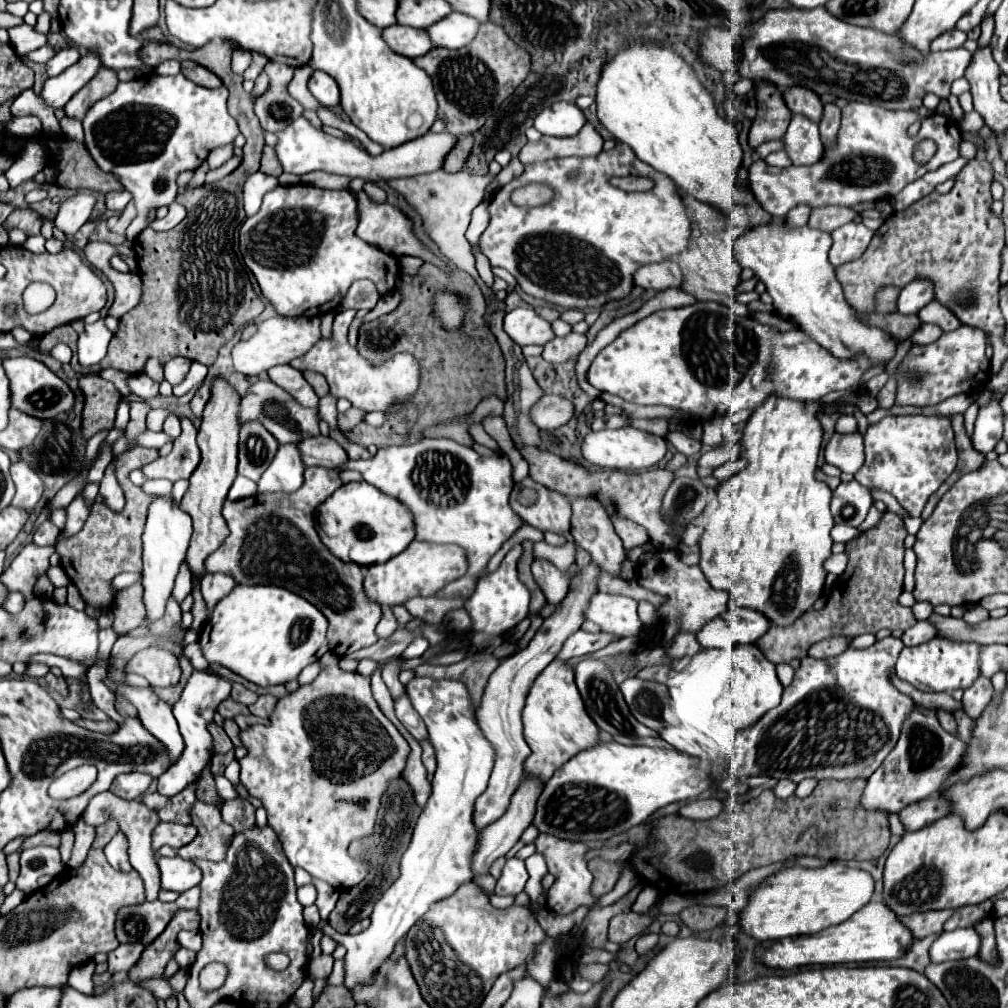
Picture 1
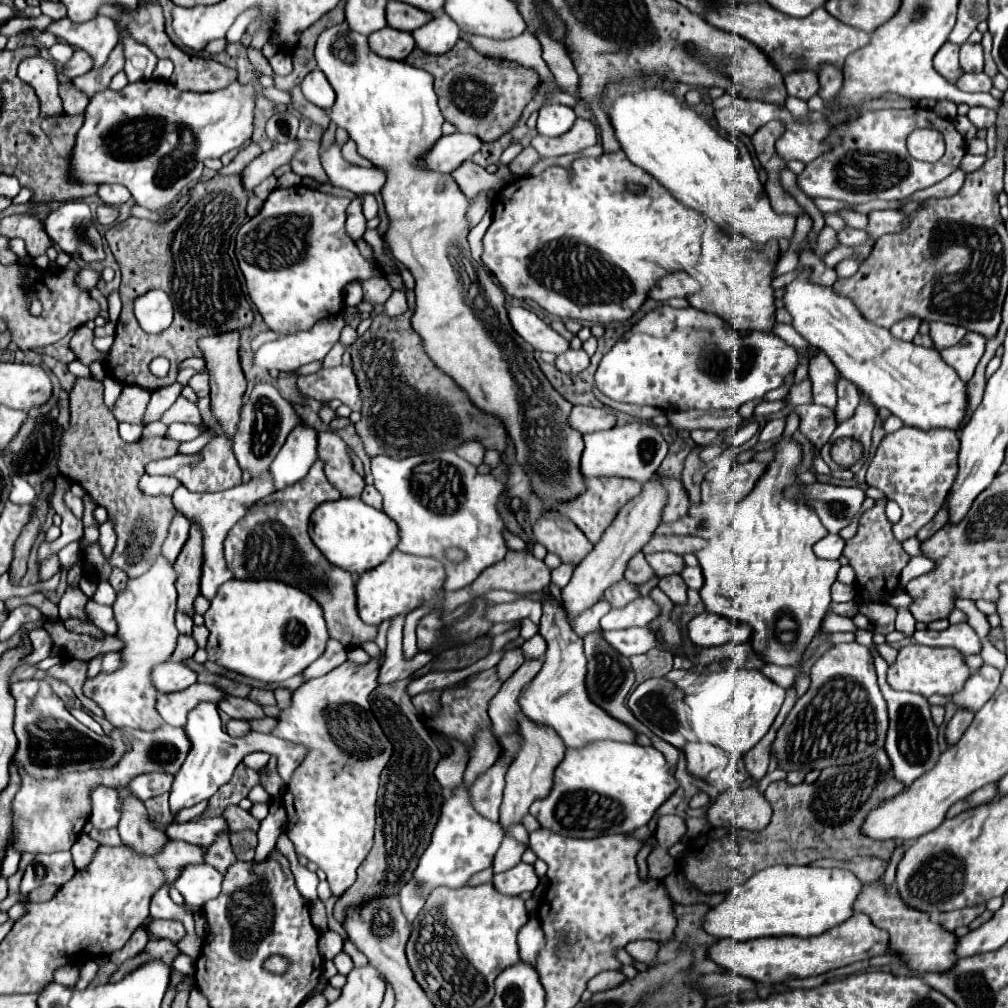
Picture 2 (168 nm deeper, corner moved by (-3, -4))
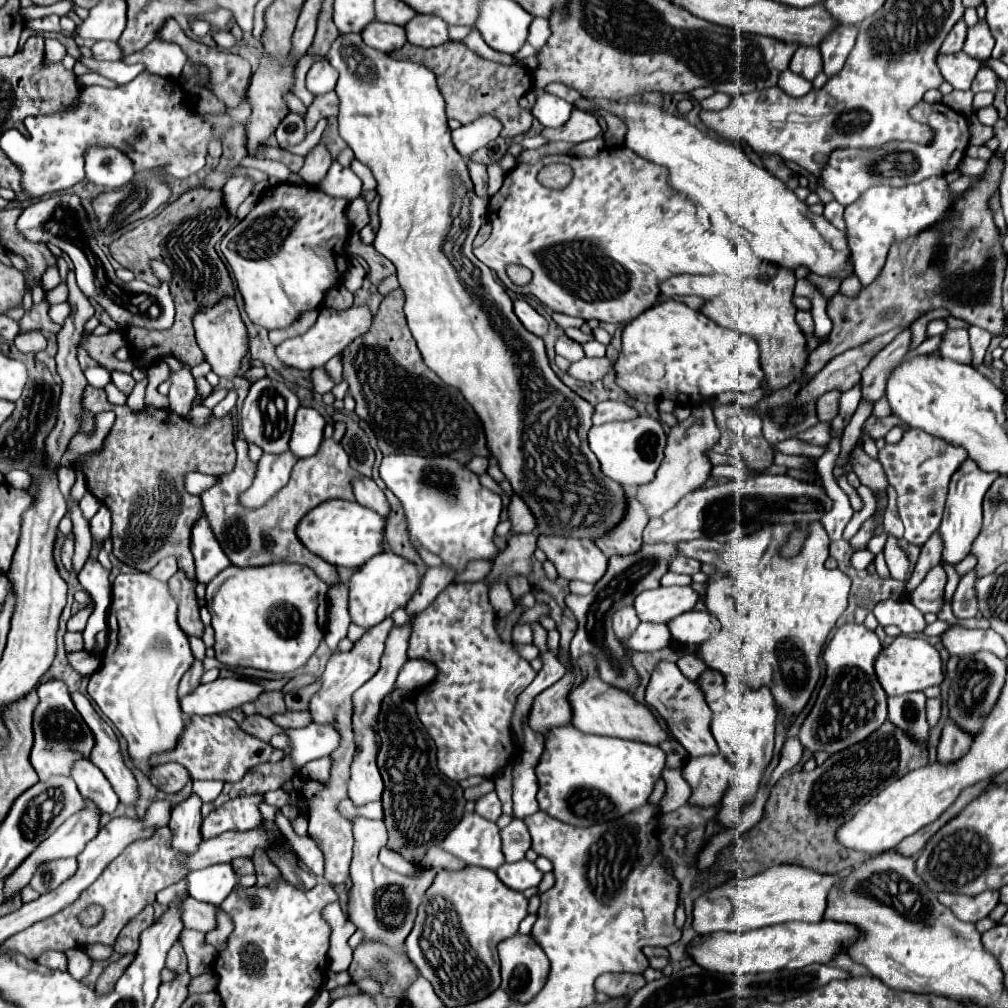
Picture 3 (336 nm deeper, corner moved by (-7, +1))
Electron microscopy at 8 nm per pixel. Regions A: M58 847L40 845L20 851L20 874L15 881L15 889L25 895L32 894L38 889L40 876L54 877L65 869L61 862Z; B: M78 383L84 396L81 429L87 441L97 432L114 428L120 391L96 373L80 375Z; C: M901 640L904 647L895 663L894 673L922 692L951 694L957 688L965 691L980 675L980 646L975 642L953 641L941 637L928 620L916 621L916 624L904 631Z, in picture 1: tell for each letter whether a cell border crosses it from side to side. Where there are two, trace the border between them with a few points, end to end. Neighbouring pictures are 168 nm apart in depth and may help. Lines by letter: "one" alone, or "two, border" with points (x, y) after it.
A: one
B: one
C: two, border (938, 635), (917, 645), (904, 647)

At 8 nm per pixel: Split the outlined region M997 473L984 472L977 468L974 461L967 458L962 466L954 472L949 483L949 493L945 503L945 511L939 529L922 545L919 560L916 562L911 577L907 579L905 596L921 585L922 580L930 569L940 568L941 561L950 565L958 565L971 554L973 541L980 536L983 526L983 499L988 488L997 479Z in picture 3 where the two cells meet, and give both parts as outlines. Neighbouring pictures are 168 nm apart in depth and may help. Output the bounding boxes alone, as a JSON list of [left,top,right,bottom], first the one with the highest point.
[[937,458,997,566],[905,530,941,597]]

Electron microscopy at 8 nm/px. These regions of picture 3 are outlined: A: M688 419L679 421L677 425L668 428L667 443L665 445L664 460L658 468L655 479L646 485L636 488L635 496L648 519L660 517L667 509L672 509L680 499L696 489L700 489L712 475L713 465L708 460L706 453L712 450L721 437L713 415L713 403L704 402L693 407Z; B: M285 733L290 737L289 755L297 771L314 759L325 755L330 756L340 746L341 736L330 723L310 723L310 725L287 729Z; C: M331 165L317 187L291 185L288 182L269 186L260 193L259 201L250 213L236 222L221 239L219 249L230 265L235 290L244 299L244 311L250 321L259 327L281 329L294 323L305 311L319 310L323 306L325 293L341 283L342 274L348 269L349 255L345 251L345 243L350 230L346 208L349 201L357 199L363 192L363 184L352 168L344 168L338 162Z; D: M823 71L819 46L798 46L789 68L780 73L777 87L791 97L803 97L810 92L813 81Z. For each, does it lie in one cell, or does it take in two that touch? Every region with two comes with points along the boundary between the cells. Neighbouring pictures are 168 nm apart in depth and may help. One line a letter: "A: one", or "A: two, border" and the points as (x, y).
A: one
B: one
C: two, border (316, 189), (330, 196), (344, 198), (348, 201)
D: two, border (788, 68), (800, 74), (811, 81)

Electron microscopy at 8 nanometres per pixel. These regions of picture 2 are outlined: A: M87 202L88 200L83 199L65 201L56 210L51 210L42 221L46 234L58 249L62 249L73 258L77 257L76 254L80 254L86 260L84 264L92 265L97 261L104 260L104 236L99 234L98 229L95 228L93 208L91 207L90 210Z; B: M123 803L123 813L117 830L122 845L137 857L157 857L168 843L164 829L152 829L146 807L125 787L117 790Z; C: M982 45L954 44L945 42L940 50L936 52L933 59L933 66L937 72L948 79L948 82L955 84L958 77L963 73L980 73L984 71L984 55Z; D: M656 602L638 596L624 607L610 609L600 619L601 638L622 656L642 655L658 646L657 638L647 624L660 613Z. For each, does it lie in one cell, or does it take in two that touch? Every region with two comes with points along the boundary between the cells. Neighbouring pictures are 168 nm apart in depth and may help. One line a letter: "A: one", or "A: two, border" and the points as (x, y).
A: one
B: one
C: two, border (960, 45), (958, 48), (958, 67), (962, 73)
D: two, border (646, 627), (633, 626), (631, 628), (601, 631)

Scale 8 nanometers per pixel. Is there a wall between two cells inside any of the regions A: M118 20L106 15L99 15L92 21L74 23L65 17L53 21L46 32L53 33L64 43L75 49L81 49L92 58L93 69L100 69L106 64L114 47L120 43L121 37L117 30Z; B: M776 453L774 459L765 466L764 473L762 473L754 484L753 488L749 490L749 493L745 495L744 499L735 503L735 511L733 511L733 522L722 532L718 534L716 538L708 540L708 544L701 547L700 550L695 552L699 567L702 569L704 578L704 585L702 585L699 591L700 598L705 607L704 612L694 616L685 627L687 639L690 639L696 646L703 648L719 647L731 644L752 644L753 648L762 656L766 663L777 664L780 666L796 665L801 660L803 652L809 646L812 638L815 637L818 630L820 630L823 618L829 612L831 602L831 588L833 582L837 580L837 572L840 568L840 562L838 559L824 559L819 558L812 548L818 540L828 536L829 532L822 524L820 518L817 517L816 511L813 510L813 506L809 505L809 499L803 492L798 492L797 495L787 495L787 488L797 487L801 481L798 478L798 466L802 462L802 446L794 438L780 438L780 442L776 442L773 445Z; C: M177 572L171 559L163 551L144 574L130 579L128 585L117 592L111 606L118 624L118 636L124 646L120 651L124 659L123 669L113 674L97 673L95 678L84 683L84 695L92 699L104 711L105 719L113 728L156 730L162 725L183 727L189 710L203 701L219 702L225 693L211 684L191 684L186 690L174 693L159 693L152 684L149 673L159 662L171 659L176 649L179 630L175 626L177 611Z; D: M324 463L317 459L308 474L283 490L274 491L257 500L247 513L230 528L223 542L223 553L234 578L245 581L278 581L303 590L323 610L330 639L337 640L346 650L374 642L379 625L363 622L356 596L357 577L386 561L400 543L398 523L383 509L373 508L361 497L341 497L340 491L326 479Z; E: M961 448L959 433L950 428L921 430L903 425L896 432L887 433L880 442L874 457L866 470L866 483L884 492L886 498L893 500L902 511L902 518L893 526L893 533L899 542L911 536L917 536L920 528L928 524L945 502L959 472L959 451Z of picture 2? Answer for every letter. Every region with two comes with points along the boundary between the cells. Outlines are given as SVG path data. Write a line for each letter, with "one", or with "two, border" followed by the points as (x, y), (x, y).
A: one
B: two, border (706, 611), (712, 611), (730, 617), (733, 620), (745, 621), (751, 628), (749, 643)
C: two, border (158, 692), (155, 697), (154, 708), (165, 724)
D: two, border (340, 497), (322, 502), (310, 514), (308, 536), (330, 562), (351, 572), (356, 577)
E: one

